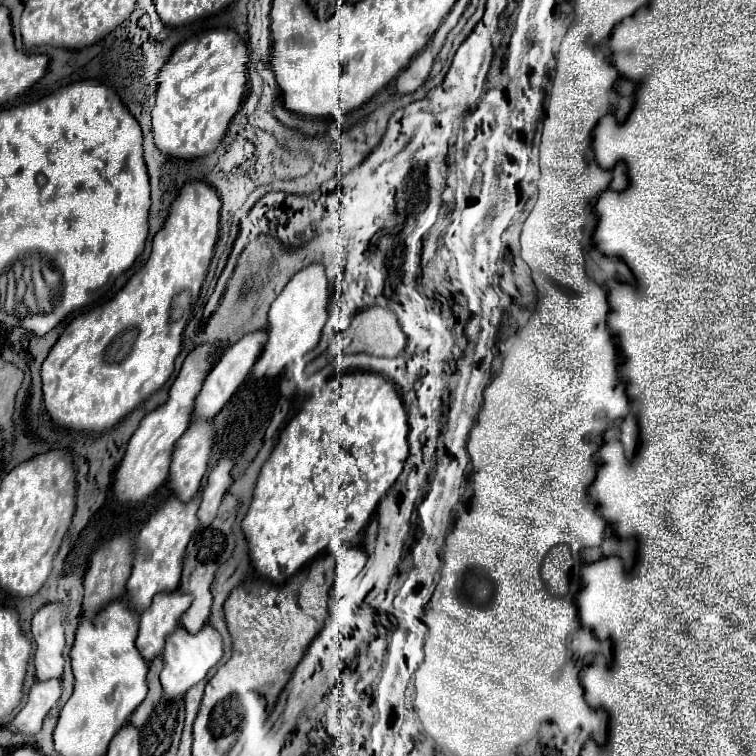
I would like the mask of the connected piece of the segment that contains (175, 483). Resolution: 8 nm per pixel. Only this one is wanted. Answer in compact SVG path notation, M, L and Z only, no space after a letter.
M195 418L187 428L187 432L179 438L169 468L169 486L173 488L173 494L179 500L189 502L197 494L201 478L207 472L211 446L213 446L213 422L205 418Z

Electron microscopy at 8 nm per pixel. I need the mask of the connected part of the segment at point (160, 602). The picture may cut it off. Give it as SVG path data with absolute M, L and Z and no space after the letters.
M181 590L159 592L153 596L151 606L141 612L137 636L137 650L147 662L163 652L165 638L179 626L179 618L189 606L191 594Z

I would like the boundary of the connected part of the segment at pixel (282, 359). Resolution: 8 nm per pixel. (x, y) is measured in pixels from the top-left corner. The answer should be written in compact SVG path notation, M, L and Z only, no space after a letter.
M313 262L311 266L297 272L289 284L283 288L283 292L277 296L277 300L271 304L269 310L269 340L263 348L263 354L253 366L255 378L273 378L277 376L295 354L305 356L309 350L313 350L319 342L319 334L329 318L327 312L329 302L329 282L325 276L325 266L319 262Z

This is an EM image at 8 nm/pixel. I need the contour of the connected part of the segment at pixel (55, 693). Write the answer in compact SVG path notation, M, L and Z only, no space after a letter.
M37 680L29 690L29 700L25 708L13 718L9 728L21 734L37 734L39 726L43 724L43 718L55 706L59 696L61 696L59 680L45 680L45 682Z

